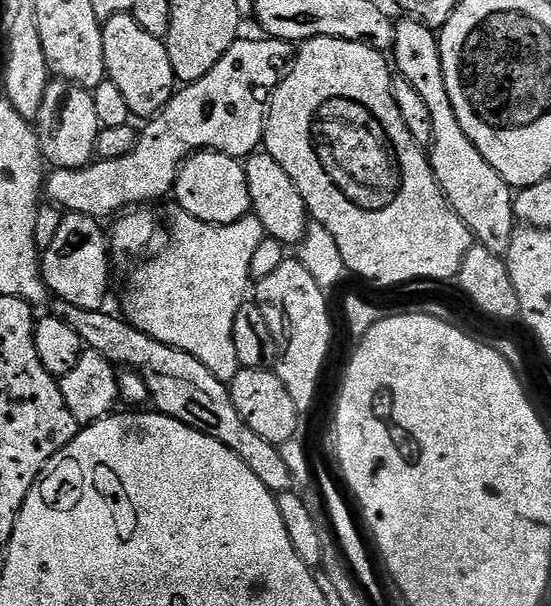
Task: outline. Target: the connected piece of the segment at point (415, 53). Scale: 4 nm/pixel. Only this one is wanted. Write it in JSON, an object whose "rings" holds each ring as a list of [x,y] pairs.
{"rings":[[[399,21],[395,25],[392,62],[400,77],[408,80],[416,92],[420,92],[428,108],[434,133],[428,147],[432,172],[450,206],[474,235],[475,243],[488,248],[488,252],[505,256],[516,229],[512,188],[502,179],[500,172],[496,172],[496,168],[492,168],[492,164],[480,156],[476,144],[464,136],[464,128],[460,128],[460,120],[456,120],[456,112],[452,108],[452,100],[448,100],[448,88],[444,84],[438,34],[423,22],[402,21],[406,22]]]}

